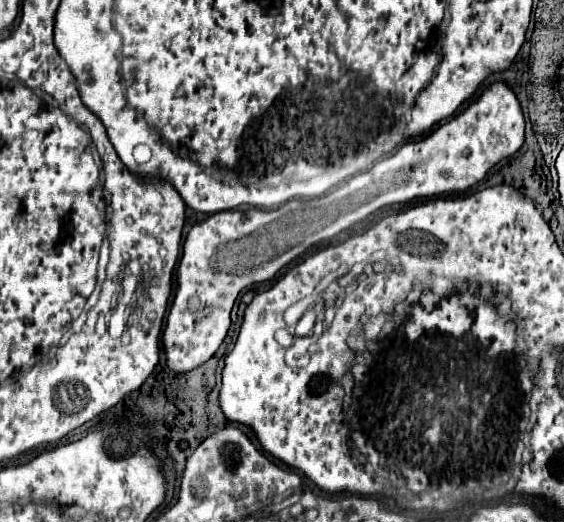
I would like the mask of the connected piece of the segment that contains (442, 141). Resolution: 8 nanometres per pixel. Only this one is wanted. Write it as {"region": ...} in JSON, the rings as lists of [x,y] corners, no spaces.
{"region":[[[497,82],[497,84],[491,84],[477,98],[475,104],[470,104],[471,99],[472,97],[461,106],[461,112],[457,110],[453,115],[457,115],[455,118],[451,116],[451,120],[441,124],[437,130],[434,130],[434,125],[427,134],[405,140],[393,152],[379,158],[381,162],[377,162],[373,168],[369,166],[367,170],[361,170],[351,178],[345,178],[339,186],[323,194],[327,196],[293,198],[288,200],[287,204],[279,204],[275,208],[263,209],[249,206],[249,210],[245,212],[241,210],[217,212],[217,214],[211,214],[205,222],[195,224],[189,230],[183,244],[183,256],[177,268],[177,292],[167,316],[167,328],[163,332],[167,366],[175,372],[187,372],[207,362],[217,352],[223,338],[227,336],[227,330],[231,326],[229,314],[237,296],[243,290],[250,288],[251,284],[271,280],[283,266],[287,266],[291,260],[295,260],[311,246],[331,241],[341,232],[367,220],[383,206],[405,204],[416,198],[443,196],[449,192],[467,190],[479,180],[483,180],[489,168],[495,166],[499,160],[513,156],[523,144],[523,130],[525,130],[525,120],[523,120],[523,112],[517,96],[505,84]]]}

